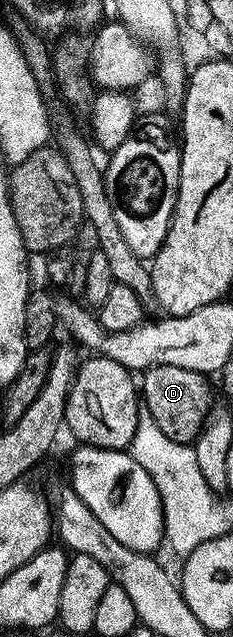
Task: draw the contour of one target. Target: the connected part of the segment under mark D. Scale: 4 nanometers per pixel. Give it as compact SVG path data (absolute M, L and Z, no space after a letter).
M164 365L145 373L146 381L141 381L140 392L144 397L145 411L150 413L156 425L170 439L177 443L193 445L202 433L211 413L210 384L205 375Z

